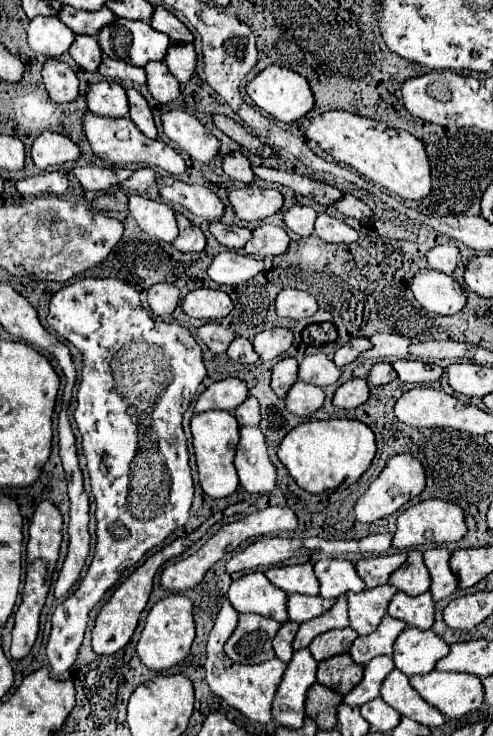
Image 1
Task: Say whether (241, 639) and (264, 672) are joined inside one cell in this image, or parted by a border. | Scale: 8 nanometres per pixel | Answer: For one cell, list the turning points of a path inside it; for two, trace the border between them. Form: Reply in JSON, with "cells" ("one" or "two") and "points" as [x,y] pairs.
{"cells":"two","points":[[240,614],[237,628],[224,644],[225,653],[229,656],[229,659],[243,665],[256,665],[264,663],[269,659],[274,659],[276,656]]}

